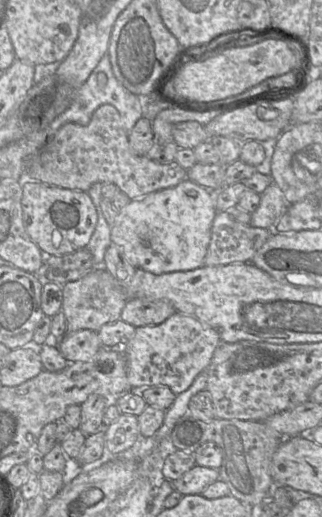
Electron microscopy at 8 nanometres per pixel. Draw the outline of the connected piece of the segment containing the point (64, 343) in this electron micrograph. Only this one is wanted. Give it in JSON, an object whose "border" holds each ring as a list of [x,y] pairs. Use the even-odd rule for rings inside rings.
{"border":[[[81,329],[65,333],[57,348],[69,362],[88,361],[102,347],[97,331]]]}

